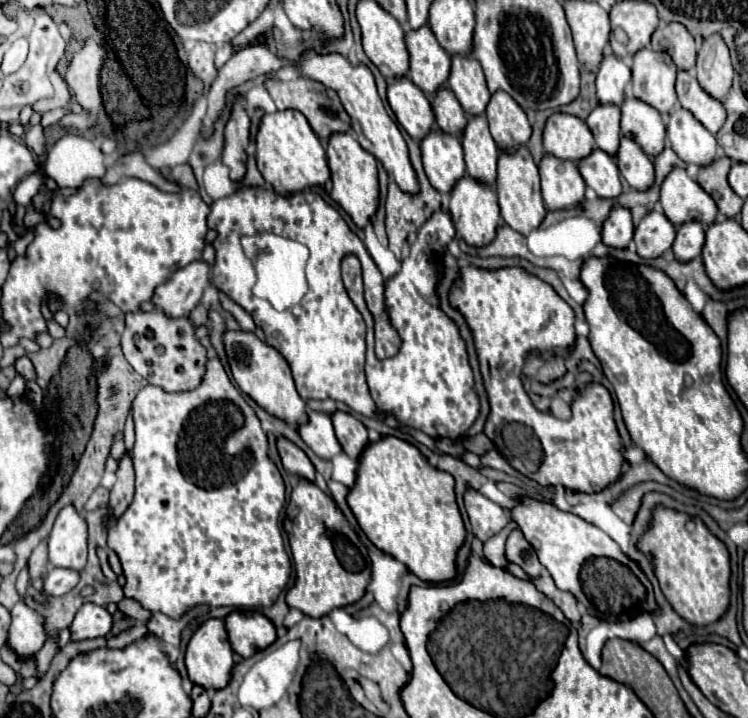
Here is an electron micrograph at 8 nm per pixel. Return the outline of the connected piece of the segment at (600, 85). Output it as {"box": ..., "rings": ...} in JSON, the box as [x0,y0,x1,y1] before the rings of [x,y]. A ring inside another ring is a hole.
{"box":[597,53,631,107],"rings":[[[605,53],[597,73],[597,101],[603,105],[621,107],[625,101],[625,87],[631,81],[631,71],[623,59]]]}

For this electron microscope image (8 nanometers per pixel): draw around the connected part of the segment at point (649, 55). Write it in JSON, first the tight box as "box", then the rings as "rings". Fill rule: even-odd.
{"box":[633,47,677,115],"rings":[[[649,47],[633,59],[633,97],[651,105],[661,115],[667,115],[677,105],[675,95],[675,65],[667,55],[659,55]]]}

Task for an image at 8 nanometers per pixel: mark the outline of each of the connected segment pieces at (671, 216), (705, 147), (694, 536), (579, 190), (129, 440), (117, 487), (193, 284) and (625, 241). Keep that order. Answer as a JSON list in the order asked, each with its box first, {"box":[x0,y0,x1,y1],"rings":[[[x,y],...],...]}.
[{"box":[661,169,717,227],"rings":[[[673,169],[671,175],[661,185],[661,207],[665,217],[681,227],[683,223],[697,221],[703,227],[713,225],[717,221],[717,205],[715,201],[699,187],[697,181],[689,179],[685,169]]]},{"box":[667,107,717,167],"rings":[[[677,107],[667,121],[667,139],[671,149],[685,163],[705,167],[717,159],[717,139],[699,127],[697,119],[691,119],[683,107]]]},{"box":[639,507,731,627],"rings":[[[657,507],[653,515],[655,523],[651,525],[651,531],[647,531],[647,535],[643,535],[639,541],[639,549],[653,555],[663,595],[677,615],[695,627],[705,627],[719,621],[729,609],[731,599],[731,567],[727,547],[717,537],[713,537],[701,521],[697,521],[697,527],[689,531],[689,517],[685,513]]]},{"box":[539,155,585,211],"rings":[[[545,155],[539,173],[543,201],[549,211],[569,211],[585,201],[585,181],[575,163],[559,163],[553,155]]]},{"box":[124,410,135,459],"rings":[[[132,410],[129,411],[127,421],[124,428],[124,441],[125,441],[125,450],[128,456],[133,459],[133,446],[135,442],[135,431],[134,431],[134,421],[132,417]]]},{"box":[109,455,135,519],"rings":[[[125,455],[119,461],[119,471],[117,471],[117,483],[111,489],[111,499],[109,499],[109,509],[113,519],[119,519],[125,509],[131,505],[133,501],[133,493],[135,493],[135,475],[133,475],[133,463],[131,459]]]},{"box":[153,261,211,315],"rings":[[[193,261],[179,269],[163,287],[155,289],[153,303],[167,315],[189,315],[201,301],[205,287],[209,285],[211,265],[205,261]]]},{"box":[603,207,633,249],"rings":[[[615,207],[603,225],[603,243],[607,247],[625,249],[633,239],[631,211],[625,207]]]}]

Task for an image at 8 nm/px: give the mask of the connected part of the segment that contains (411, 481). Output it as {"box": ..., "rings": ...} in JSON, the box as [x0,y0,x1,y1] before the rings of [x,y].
{"box":[347,437,467,583],"rings":[[[397,437],[369,443],[359,459],[357,481],[347,503],[369,541],[407,565],[421,581],[447,583],[457,577],[457,551],[467,531],[455,501],[455,479],[431,467],[415,445]]]}

